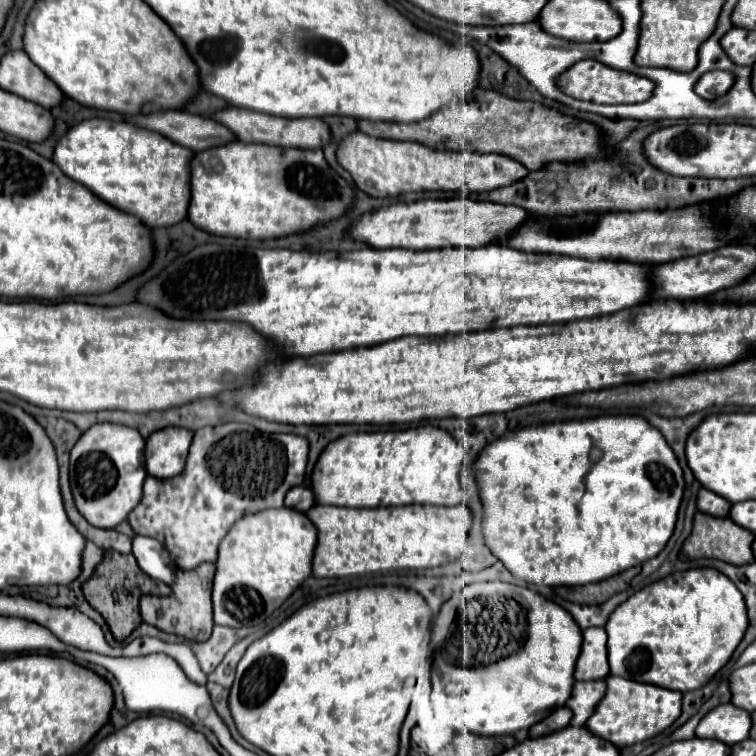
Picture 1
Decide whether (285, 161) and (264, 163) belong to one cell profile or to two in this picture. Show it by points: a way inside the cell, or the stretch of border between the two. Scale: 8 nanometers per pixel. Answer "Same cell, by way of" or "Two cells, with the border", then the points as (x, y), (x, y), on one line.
Same cell, by way of (274, 166)

